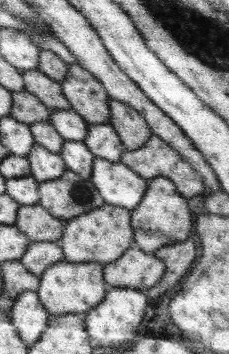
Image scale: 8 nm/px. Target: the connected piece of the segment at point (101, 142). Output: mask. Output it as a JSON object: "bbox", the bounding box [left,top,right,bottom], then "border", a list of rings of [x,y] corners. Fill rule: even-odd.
{"bbox":[83,123,126,162],"border":[[[110,123],[89,124],[83,142],[92,150],[95,158],[103,158],[111,162],[120,161],[126,150]]]}

